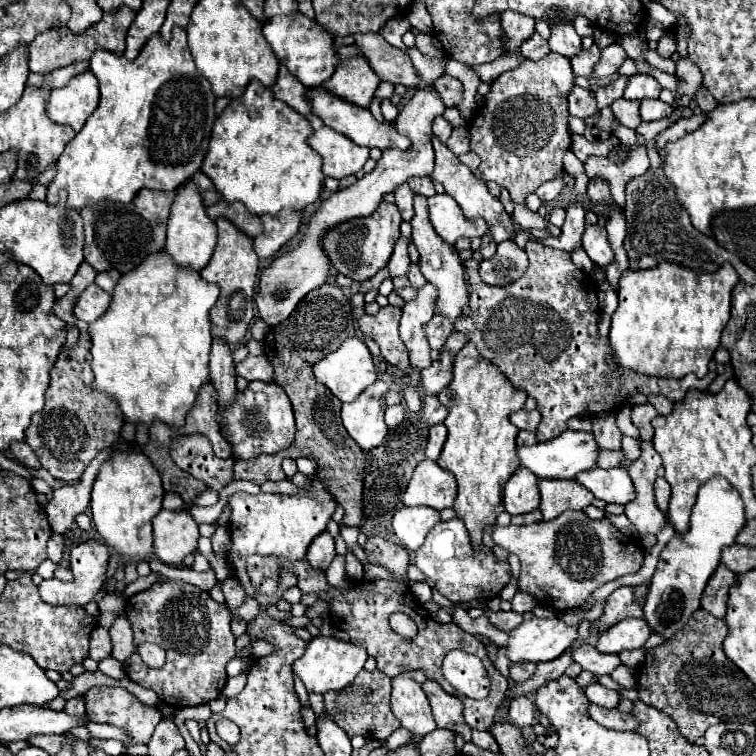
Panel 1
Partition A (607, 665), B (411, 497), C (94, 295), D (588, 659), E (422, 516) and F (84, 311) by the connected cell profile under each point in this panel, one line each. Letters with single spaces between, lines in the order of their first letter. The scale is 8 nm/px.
A D
B
C F
E

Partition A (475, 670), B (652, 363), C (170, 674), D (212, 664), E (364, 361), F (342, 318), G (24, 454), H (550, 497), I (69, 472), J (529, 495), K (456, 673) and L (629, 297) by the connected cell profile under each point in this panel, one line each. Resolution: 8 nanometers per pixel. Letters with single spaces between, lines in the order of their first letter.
A K
B L
C D
E
F
G
H
I
J

